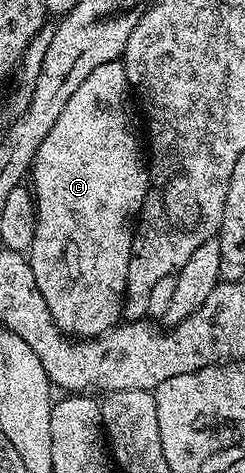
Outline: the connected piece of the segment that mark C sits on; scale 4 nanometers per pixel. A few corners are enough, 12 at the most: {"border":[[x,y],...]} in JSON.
{"border":[[123,60],[42,139],[30,260],[72,339],[118,324],[150,165]]}

